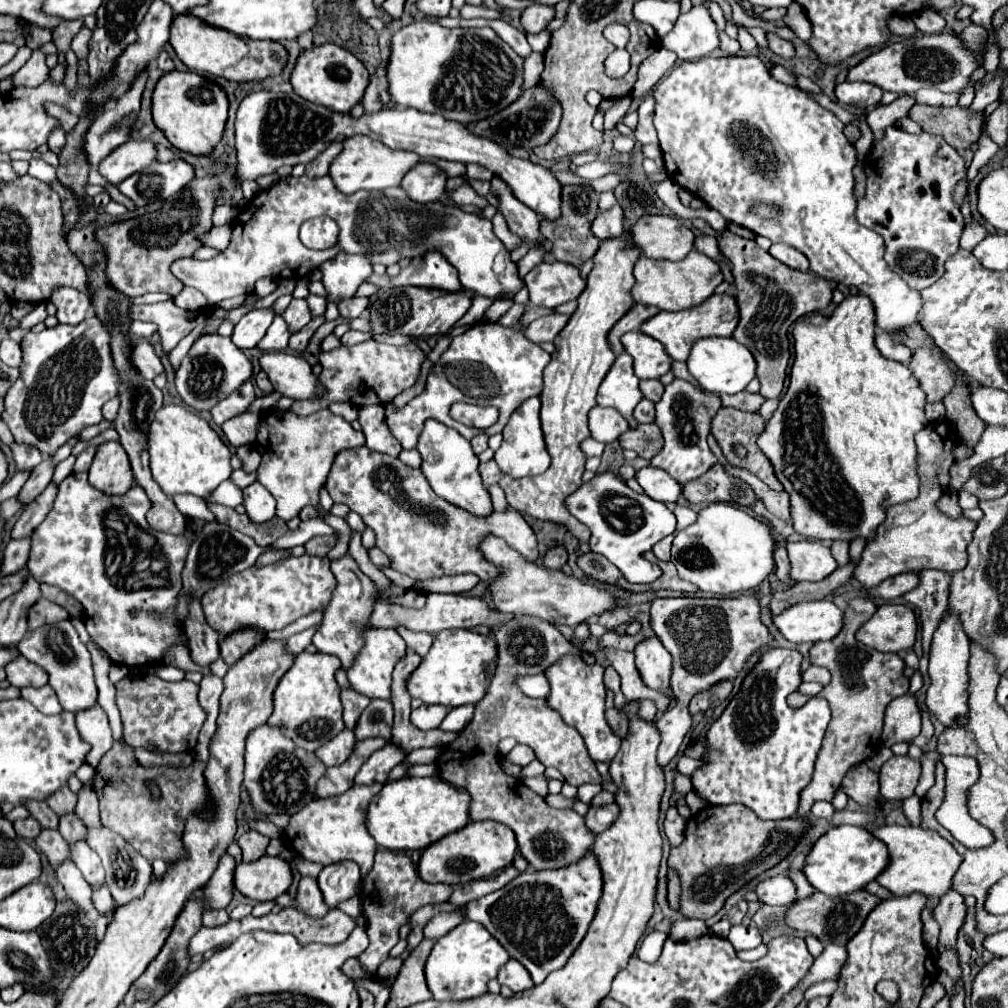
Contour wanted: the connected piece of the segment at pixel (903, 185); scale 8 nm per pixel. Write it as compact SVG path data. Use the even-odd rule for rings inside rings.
M896 126L886 128L886 138L878 142L864 162L866 196L858 202L856 218L862 226L878 232L886 242L886 262L912 288L926 288L944 274L944 262L958 252L958 240L964 228L964 216L954 202L954 188L962 182L968 168L962 156L936 134L906 134Z

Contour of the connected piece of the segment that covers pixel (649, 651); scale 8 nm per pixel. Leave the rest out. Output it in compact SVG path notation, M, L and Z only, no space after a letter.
M656 636L642 640L636 648L636 668L642 680L660 692L670 692L670 662L672 656L666 652L662 642Z

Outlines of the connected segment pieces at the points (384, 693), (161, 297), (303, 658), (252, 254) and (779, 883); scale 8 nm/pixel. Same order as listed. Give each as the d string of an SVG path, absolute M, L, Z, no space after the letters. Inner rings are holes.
M368 628L362 632L364 646L356 654L354 664L348 670L348 682L352 690L368 696L368 698L390 698L390 684L392 684L392 670L394 664L406 654L406 642L394 628Z
M148 293L143 296L134 298L134 304L152 304L171 299L171 297L166 293Z
M300 652L274 690L274 712L268 718L268 724L282 728L284 736L292 738L294 744L298 744L308 752L314 752L316 748L332 740L340 730L344 730L340 686L334 678L338 668L340 660L332 654ZM314 722L328 722L328 724L314 724Z
M306 174L298 176L298 178L288 176L288 178L278 180L268 190L260 192L256 198L252 198L248 202L246 210L242 210L242 216L236 216L232 230L238 234L232 234L228 248L222 250L216 258L210 258L210 260L182 258L172 266L172 272L178 276L178 280L200 290L208 298L210 306L214 306L216 302L220 302L224 298L252 294L256 280L260 280L264 276L290 278L290 280L306 278L314 268L318 268L322 262L334 258L340 252L362 254L372 264L378 262L384 266L392 266L392 264L398 264L402 258L414 260L414 258L420 258L420 256L436 250L458 270L460 282L466 290L472 290L486 298L496 298L496 296L512 298L522 288L522 280L518 278L518 268L510 260L510 254L504 248L504 244L500 242L500 238L496 238L496 234L492 232L490 220L480 218L476 214L468 214L456 206L442 204L440 200L430 202L430 204L418 204L418 202L410 200L402 188L386 188L382 192L358 192L358 194L346 196L340 190L336 190L330 176L322 176L322 178L308 178ZM312 216L330 216L340 226L340 236L338 236L338 242L334 248L330 248L326 252L314 252L314 250L308 250L298 240L300 224Z
M774 876L774 878L760 882L756 888L756 894L758 894L760 902L772 904L772 906L776 906L776 904L790 906L798 900L796 886L788 876Z

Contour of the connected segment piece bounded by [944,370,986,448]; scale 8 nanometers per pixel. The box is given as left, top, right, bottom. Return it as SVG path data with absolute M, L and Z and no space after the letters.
M956 370L956 374L958 374L956 386L944 398L946 418L954 424L954 430L958 434L960 442L966 444L968 448L974 448L978 444L986 424L974 412L974 408L970 404L970 394L966 392L966 388L962 388L962 372Z

